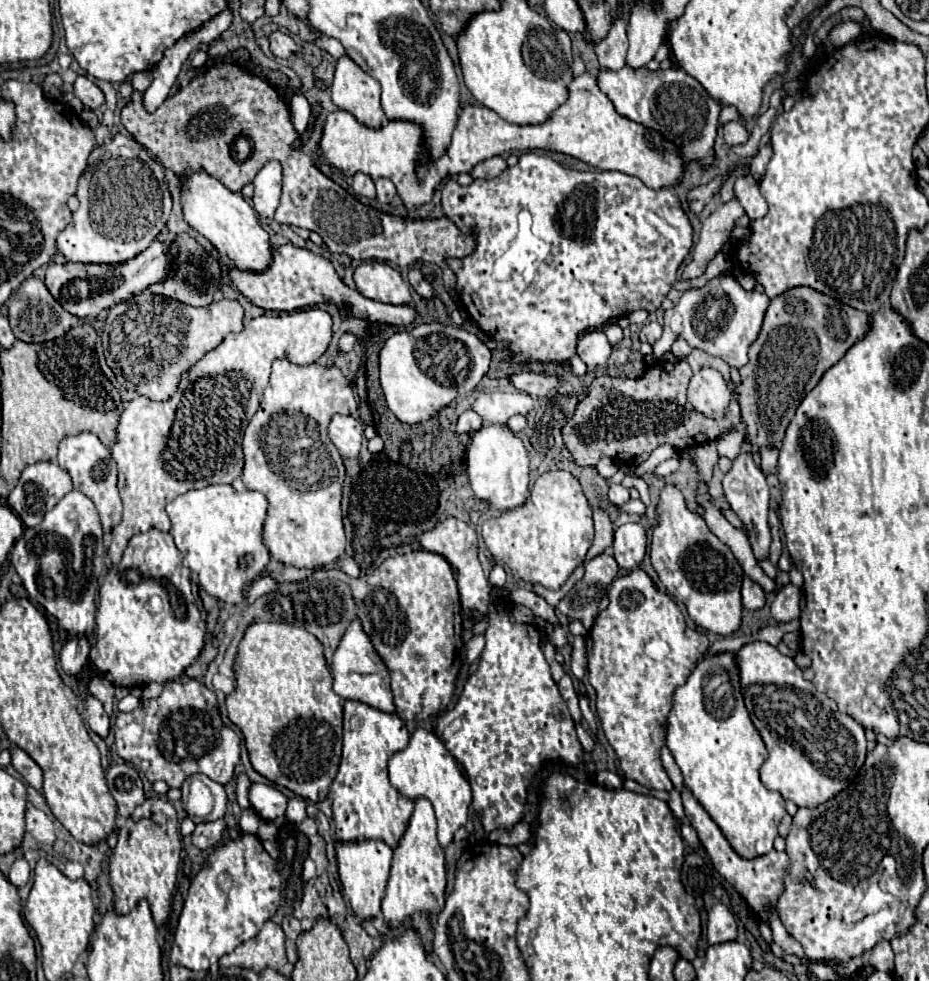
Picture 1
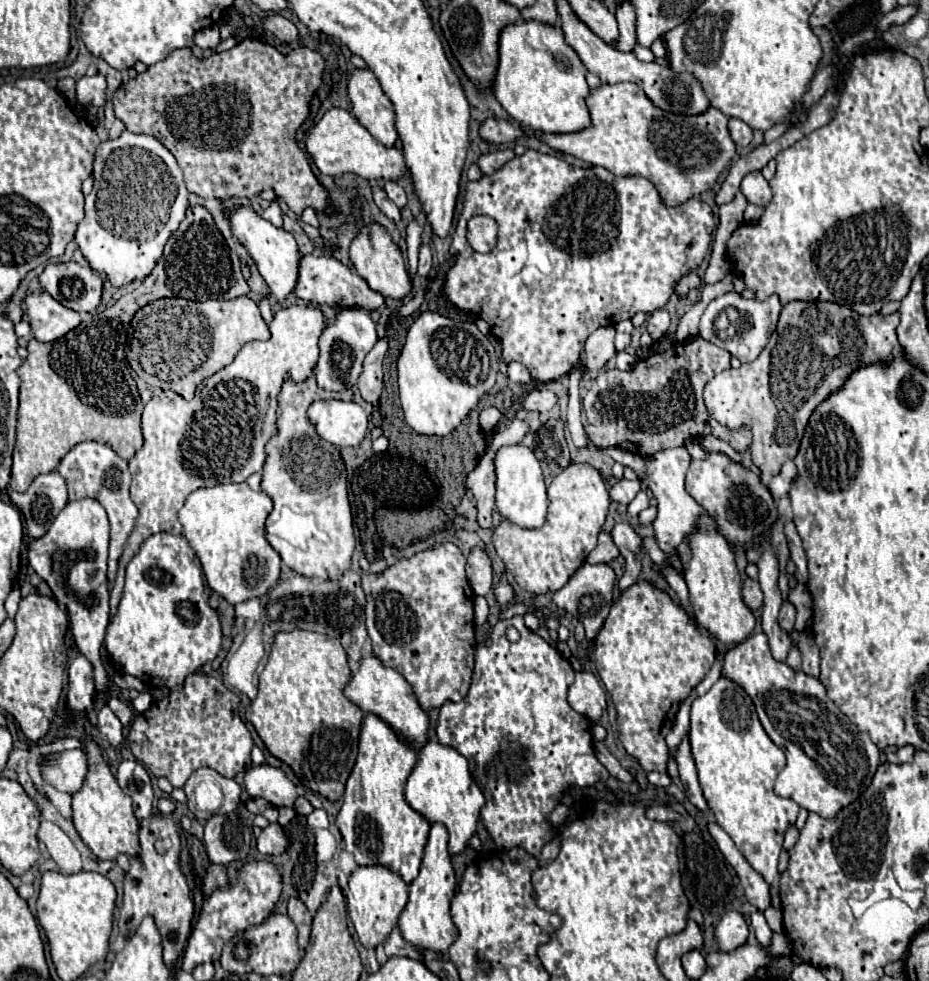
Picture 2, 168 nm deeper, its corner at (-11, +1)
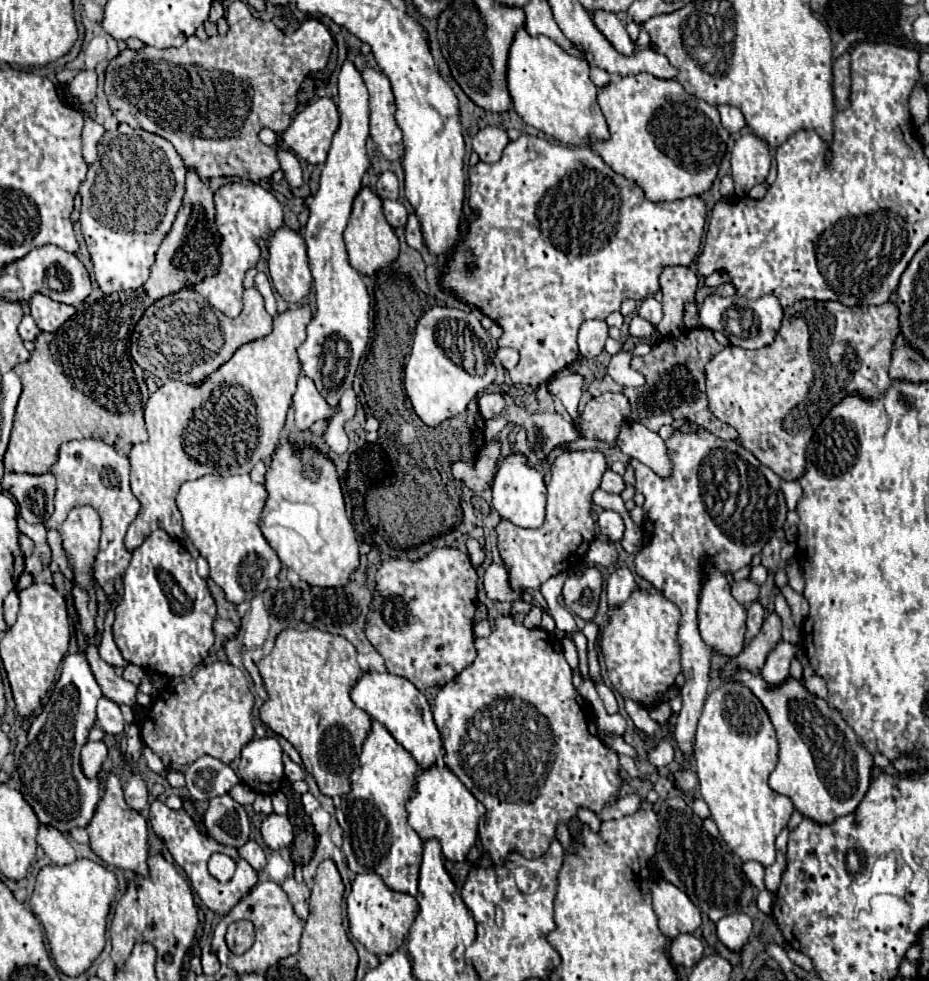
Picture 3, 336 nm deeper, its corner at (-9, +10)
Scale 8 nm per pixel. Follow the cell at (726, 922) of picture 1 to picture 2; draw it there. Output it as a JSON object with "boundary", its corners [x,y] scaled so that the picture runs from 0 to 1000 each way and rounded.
{"boundary":[[[784,929],[781,933],[777,933],[775,941],[771,943],[771,959],[777,969],[786,969],[794,963],[801,963],[803,955],[805,943],[794,929]]]}

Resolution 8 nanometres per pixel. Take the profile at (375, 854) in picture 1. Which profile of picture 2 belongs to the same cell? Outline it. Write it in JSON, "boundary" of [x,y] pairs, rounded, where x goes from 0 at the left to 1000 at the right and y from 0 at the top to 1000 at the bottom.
{"boundary":[[[392,882],[383,884],[383,888],[375,896],[375,933],[381,941],[381,947],[390,959],[392,965],[405,965],[409,963],[422,949],[422,945],[428,941],[428,933],[433,931],[439,914],[439,902],[435,896],[413,884],[413,882]]]}

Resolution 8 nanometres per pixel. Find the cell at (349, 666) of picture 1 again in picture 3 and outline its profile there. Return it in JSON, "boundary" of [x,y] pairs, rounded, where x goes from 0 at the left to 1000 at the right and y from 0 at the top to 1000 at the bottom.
{"boundary":[[[394,685],[379,701],[379,714],[388,724],[400,730],[400,734],[409,736],[426,752],[426,756],[441,767],[452,785],[469,779],[476,767],[476,752],[467,738],[459,709],[443,695],[435,693],[433,689],[422,689],[418,685],[416,687]]]}

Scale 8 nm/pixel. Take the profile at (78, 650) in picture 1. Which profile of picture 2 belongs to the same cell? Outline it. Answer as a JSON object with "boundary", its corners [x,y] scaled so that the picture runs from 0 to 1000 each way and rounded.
{"boundary":[[[84,668],[73,678],[73,721],[80,727],[95,725],[101,704],[101,680],[90,668]]]}

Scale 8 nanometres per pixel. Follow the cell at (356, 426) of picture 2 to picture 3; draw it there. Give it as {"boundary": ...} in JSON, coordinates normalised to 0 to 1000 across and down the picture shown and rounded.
{"boundary":[[[329,383],[321,385],[312,414],[316,418],[321,438],[332,438],[340,428],[364,420],[364,416],[353,416],[353,412],[349,412],[349,406],[344,404],[344,400],[340,400],[336,387]]]}

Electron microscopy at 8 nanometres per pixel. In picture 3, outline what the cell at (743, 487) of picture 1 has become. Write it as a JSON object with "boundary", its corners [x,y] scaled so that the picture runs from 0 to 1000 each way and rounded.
{"boundary":[[[840,654],[827,669],[822,681],[820,681],[820,691],[827,697],[827,701],[840,699],[850,687],[850,675],[857,669],[857,659],[850,654]]]}

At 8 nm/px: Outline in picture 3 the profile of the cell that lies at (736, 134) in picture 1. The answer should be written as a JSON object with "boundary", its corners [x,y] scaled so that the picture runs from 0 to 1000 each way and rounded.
{"boundary":[[[775,106],[773,108],[773,114],[775,114],[775,120],[777,120],[777,128],[790,137],[790,135],[797,135],[803,126],[801,126],[801,118],[799,114],[792,110],[792,108],[784,108],[784,106]]]}

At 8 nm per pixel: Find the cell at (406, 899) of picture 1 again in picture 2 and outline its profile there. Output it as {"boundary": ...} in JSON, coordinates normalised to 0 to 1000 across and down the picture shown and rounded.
{"boundary":[[[465,839],[456,874],[454,874],[454,882],[452,882],[452,890],[441,900],[439,920],[428,937],[428,945],[439,961],[452,963],[456,967],[467,967],[469,971],[476,971],[476,973],[480,971],[480,967],[493,955],[493,947],[489,945],[484,937],[484,918],[489,914],[489,906],[491,906],[491,892],[489,892],[484,870],[482,870],[482,847],[476,839]]]}

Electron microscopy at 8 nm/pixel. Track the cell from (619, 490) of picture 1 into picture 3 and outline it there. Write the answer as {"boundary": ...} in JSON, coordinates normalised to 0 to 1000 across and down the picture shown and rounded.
{"boundary":[[[654,477],[654,479],[650,481],[650,485],[648,485],[646,497],[648,497],[650,502],[657,502],[657,504],[667,504],[674,495],[672,495],[670,485],[667,485],[667,483],[663,483],[663,481],[659,481],[659,479]]]}

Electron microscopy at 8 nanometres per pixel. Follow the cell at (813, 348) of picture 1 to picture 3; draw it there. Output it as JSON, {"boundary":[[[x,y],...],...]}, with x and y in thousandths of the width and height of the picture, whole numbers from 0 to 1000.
{"boundary":[[[861,306],[857,308],[853,314],[844,316],[844,326],[842,326],[842,334],[833,347],[831,353],[827,355],[818,355],[818,357],[801,357],[794,353],[781,353],[777,359],[773,359],[771,363],[766,363],[766,367],[760,371],[760,402],[762,402],[762,410],[764,416],[769,420],[769,424],[781,432],[786,432],[788,436],[792,436],[794,440],[794,449],[797,453],[807,459],[822,475],[831,477],[842,489],[859,489],[865,479],[868,479],[868,455],[876,442],[876,438],[883,434],[883,430],[891,424],[891,420],[913,402],[926,402],[930,406],[943,408],[949,402],[956,400],[958,396],[958,383],[956,383],[956,375],[958,375],[958,367],[960,367],[960,353],[962,353],[962,345],[969,340],[969,332],[964,326],[964,310],[954,308],[947,312],[934,312],[934,314],[913,314],[904,308],[881,308],[881,306]]]}

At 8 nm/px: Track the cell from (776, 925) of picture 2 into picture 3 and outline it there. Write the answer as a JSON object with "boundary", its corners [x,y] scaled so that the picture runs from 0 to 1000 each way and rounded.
{"boundary":[[[844,844],[844,848],[840,848],[840,852],[835,854],[835,879],[825,887],[825,905],[829,909],[835,909],[840,903],[840,895],[842,889],[846,885],[846,860],[848,860],[848,844]]]}

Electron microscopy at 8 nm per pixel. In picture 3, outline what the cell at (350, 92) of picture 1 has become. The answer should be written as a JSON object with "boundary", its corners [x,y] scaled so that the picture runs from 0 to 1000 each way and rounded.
{"boundary":[[[394,69],[390,80],[398,96],[398,139],[403,149],[416,163],[431,163],[435,159],[435,147],[433,135],[424,122],[426,104],[420,82],[403,69]]]}

